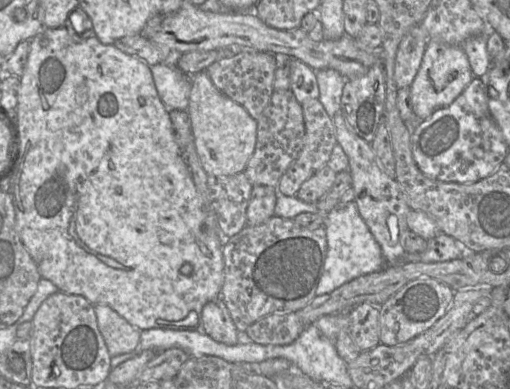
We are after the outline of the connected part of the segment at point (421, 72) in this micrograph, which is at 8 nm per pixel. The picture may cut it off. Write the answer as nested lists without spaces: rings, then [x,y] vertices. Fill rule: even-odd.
[[[430,39],[413,83],[410,86],[413,112],[418,120],[429,118],[436,110],[449,106],[474,78],[468,57],[461,46]]]

